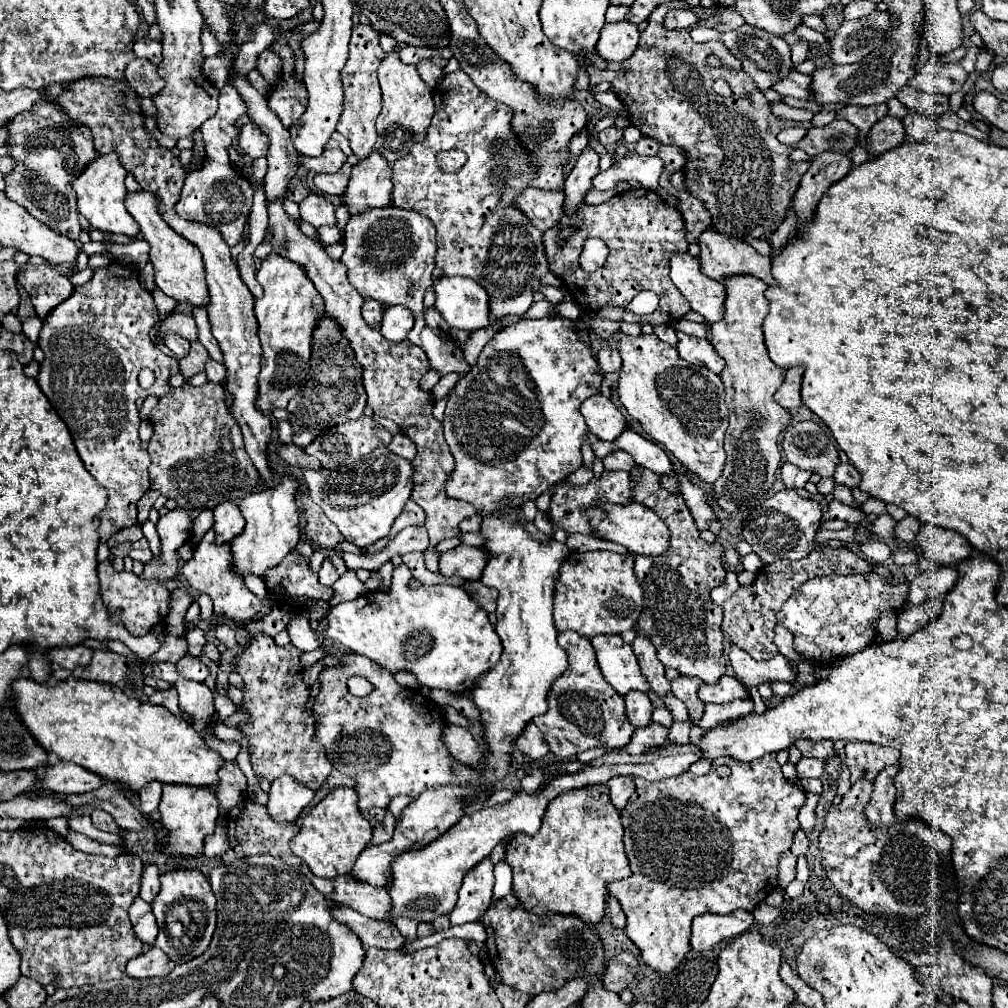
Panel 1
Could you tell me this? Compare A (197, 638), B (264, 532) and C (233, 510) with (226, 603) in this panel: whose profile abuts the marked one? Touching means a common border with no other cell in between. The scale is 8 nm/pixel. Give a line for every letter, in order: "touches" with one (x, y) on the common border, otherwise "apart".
A: apart
B: touches (231, 563)
C: touches (215, 538)

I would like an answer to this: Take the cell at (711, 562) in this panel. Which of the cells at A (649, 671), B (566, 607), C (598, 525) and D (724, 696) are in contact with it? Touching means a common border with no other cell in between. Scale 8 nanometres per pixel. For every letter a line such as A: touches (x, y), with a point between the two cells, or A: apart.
A: touches (655, 649)
B: touches (641, 588)
C: touches (661, 520)
D: touches (714, 682)

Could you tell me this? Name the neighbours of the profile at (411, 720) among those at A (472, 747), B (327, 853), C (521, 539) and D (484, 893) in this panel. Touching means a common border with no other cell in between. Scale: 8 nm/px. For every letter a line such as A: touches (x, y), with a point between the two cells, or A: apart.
A: touches (451, 753)
B: touches (358, 802)
C: touches (482, 778)
D: apart

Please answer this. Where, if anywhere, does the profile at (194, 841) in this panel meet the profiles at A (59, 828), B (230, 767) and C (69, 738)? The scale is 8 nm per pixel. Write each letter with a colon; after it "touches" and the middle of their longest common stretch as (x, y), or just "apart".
A: apart
B: touches (217, 800)
C: touches (189, 784)

